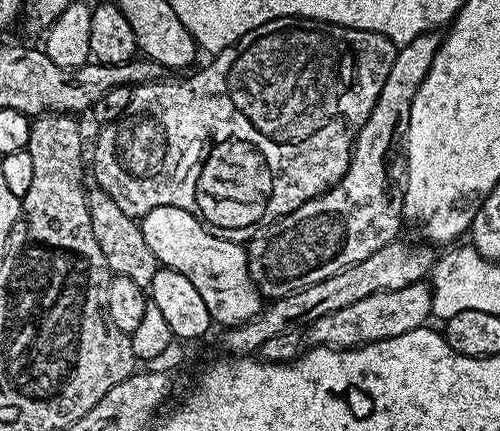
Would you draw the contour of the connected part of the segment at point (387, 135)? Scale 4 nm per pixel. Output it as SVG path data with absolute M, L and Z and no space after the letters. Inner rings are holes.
M433 31L398 48L392 70L388 70L388 79L384 82L384 90L380 90L380 98L376 98L372 114L354 139L350 165L344 178L249 241L250 276L263 297L278 300L316 282L324 282L324 278L332 278L332 274L356 262L364 262L364 258L368 258L368 254L376 254L380 246L388 246L399 239L398 231L404 225L404 217L401 207L390 201L386 155L394 139L406 135L412 114L412 98L416 98L420 82L424 82L432 66L439 43L439 33Z

